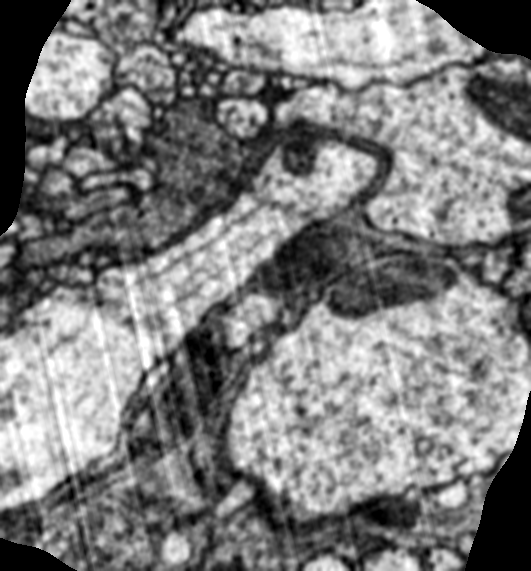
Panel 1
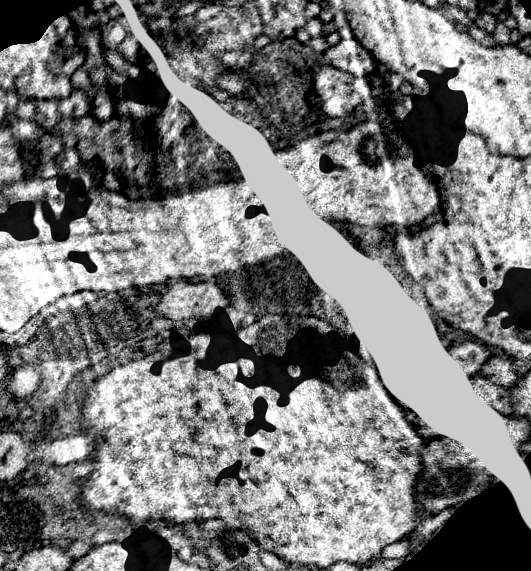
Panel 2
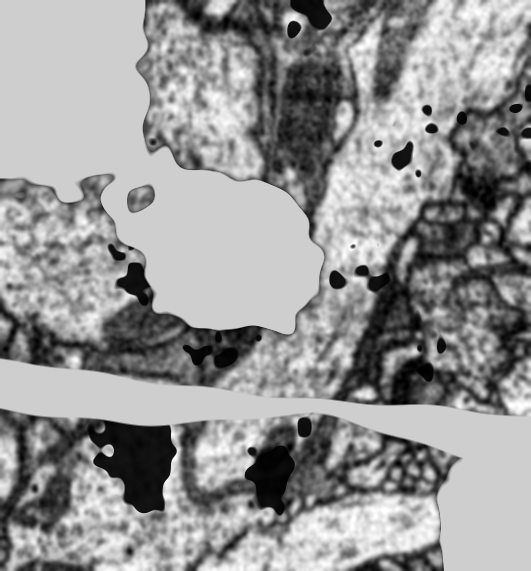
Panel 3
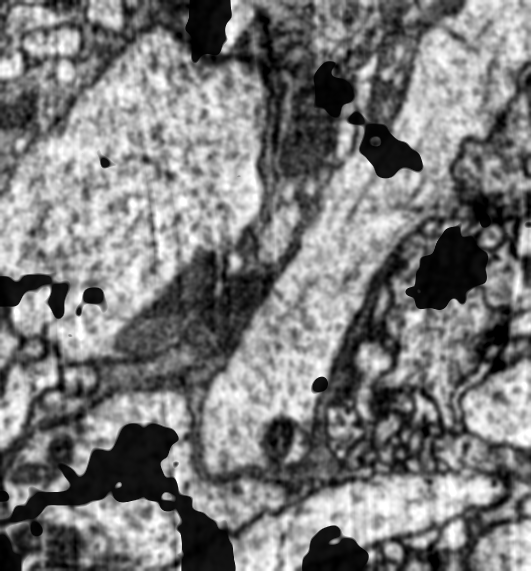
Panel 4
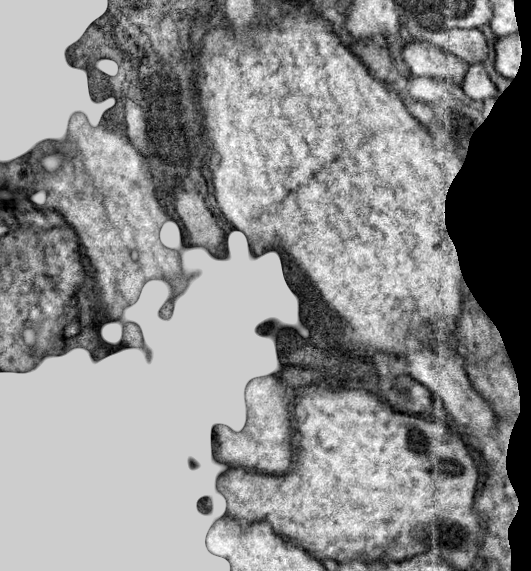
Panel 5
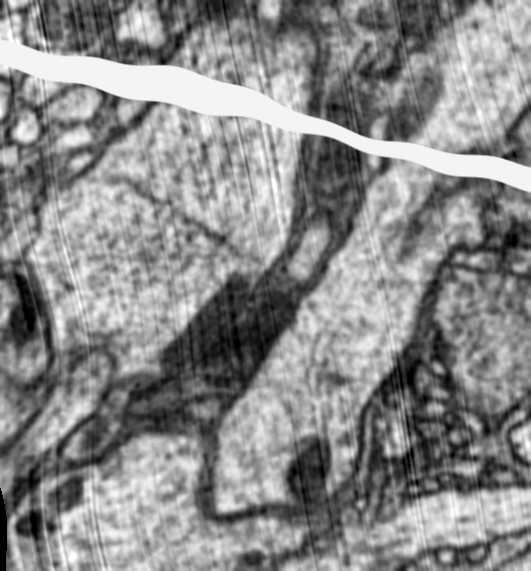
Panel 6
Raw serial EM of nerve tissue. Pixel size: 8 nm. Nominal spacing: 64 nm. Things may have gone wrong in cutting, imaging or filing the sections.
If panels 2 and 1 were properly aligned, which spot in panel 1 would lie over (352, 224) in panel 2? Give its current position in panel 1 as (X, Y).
(325, 227)

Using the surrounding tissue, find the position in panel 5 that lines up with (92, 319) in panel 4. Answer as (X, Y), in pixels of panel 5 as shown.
(383, 314)

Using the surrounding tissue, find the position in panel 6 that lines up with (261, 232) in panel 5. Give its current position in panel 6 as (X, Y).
(249, 271)

